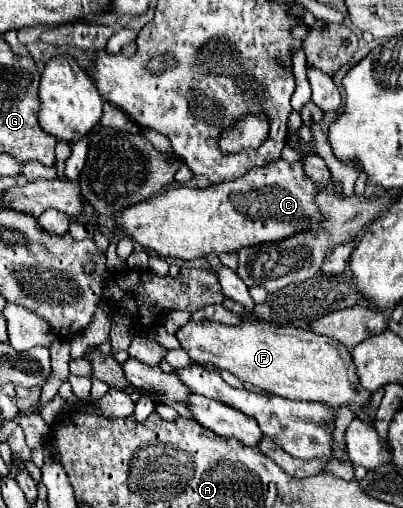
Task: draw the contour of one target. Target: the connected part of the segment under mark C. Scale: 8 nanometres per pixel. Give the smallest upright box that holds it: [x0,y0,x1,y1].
[117,159,323,259]

